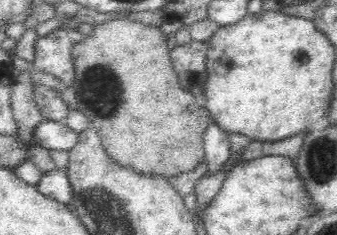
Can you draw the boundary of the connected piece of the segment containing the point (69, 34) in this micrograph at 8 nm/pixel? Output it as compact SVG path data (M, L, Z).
M72 27L53 30L34 42L33 61L29 68L45 71L55 76L65 85L73 85L75 71L71 47L81 41L84 35Z

